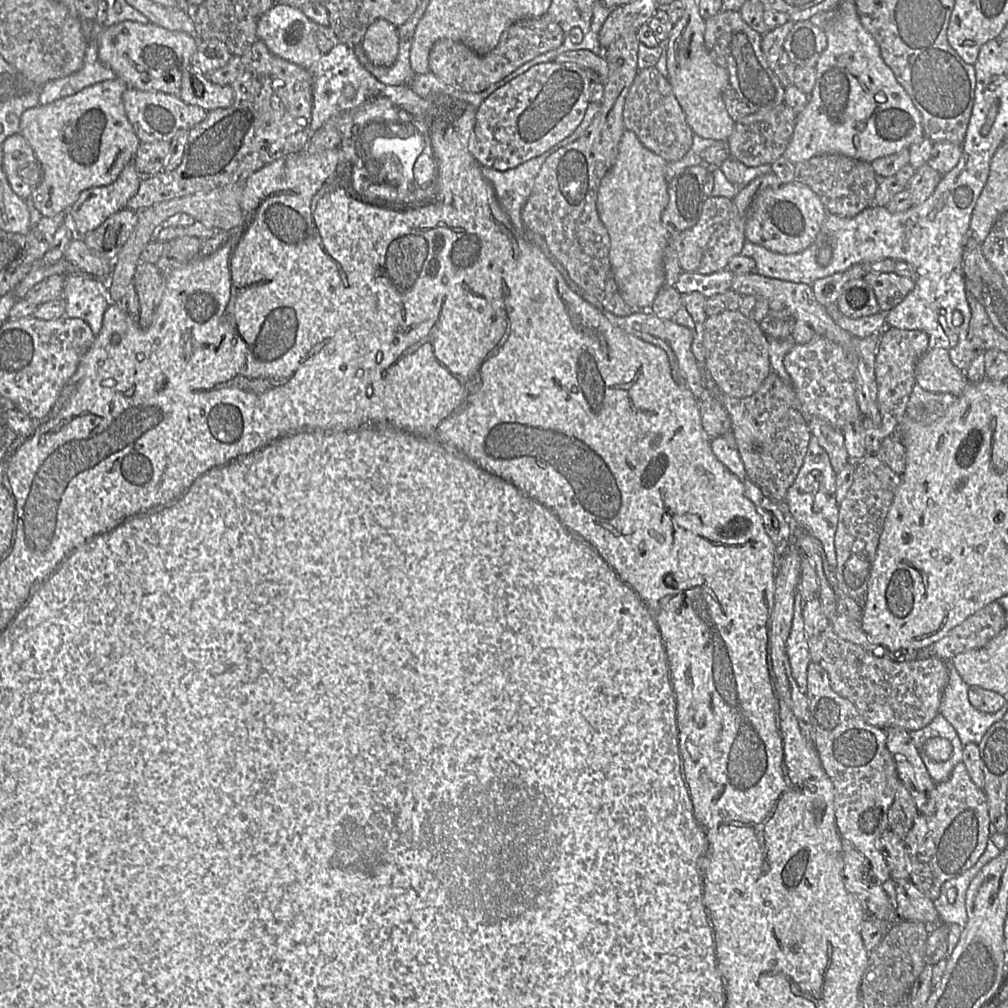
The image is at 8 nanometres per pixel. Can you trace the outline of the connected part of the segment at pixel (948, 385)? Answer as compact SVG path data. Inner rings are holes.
M945 349L928 350L915 368L916 385L933 393L959 396L967 385L965 372L951 361Z

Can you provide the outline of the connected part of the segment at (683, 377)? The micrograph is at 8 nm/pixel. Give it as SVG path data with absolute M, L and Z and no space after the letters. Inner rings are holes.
M649 309L640 310L628 316L616 316L608 312L604 313L615 326L645 342L662 348L668 355L673 375L681 383L684 382L698 400L704 391L708 391L702 380L700 365L692 352L693 335L688 328L677 324L673 320L660 319Z

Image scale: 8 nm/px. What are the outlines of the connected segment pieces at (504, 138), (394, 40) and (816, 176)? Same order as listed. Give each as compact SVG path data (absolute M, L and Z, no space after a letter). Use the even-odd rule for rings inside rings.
M575 63L532 66L493 91L476 109L470 151L481 166L508 170L542 155L572 134L589 106L592 79Z
M377 19L367 29L359 46L367 61L376 66L390 66L398 54L398 28Z
M821 154L795 166L794 181L809 186L820 198L828 213L853 217L871 207L879 177L870 162L841 154Z

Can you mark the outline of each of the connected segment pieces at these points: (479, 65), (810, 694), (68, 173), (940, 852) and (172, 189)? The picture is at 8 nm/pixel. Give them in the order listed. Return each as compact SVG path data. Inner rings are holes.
M545 13L537 18L515 22L503 32L496 47L485 55L478 55L461 42L440 39L430 51L429 69L445 84L456 90L481 92L536 56L557 49L563 42L563 30Z
M813 661L809 664L808 670L807 670L807 687L805 691L806 697L808 699L808 707L809 707L809 713L810 713L810 722L812 724L813 728L813 744L816 747L816 750L819 754L821 764L823 766L823 769L825 770L826 774L831 779L834 791L835 791L835 817L836 817L836 824L837 828L839 830L839 833L844 841L848 841L850 844L852 844L868 861L869 863L869 869L871 870L871 876L872 878L881 884L884 888L884 890L887 892L889 898L892 900L894 904L895 900L895 884L890 878L890 871L889 867L887 865L885 856L883 852L881 851L881 836L885 831L889 828L889 821L888 821L888 814L889 810L893 804L895 794L897 791L897 788L899 784L902 784L896 770L896 764L894 761L894 758L892 754L889 752L887 748L887 734L884 729L873 726L869 724L859 713L856 706L851 702L849 699L842 697L838 693L836 693L831 685L830 678L828 673L819 665L815 664Z
M117 77L22 113L19 133L33 149L43 170L42 180L30 197L42 217L65 213L82 191L113 183L133 161L140 140L122 102L127 87Z
M962 762L956 764L947 781L936 784L930 798L934 800L933 814L919 813L904 842L910 860L911 881L923 894L934 901L940 897L942 885L946 881L963 874L979 860L991 837L991 823L985 793L973 783Z
M257 40L240 57L240 64L239 64L238 73L237 73L236 78L232 82L231 86L232 86L233 91L234 91L234 102L233 102L233 104L230 107L228 107L228 108L219 108L219 109L215 109L213 111L210 111L207 114L206 118L202 122L197 124L195 127L191 128L189 130L189 133L188 133L188 141L187 141L187 144L185 146L183 157L182 157L182 161L179 164L179 166L176 169L172 170L172 171L161 171L161 172L158 172L157 174L155 174L153 176L150 176L150 177L143 177L143 180L140 183L140 186L139 186L139 189L138 189L137 193L128 201L128 203L126 205L126 208L132 209L132 210L135 210L135 211L141 211L144 208L147 208L149 206L152 206L152 205L160 203L160 202L164 202L164 201L171 200L171 199L174 199L174 198L180 198L180 197L184 197L184 196L189 196L189 195L193 195L193 194L205 193L205 192L209 192L209 191L212 191L212 190L215 190L215 189L218 189L218 188L223 188L223 187L226 187L228 185L232 185L232 184L236 184L236 183L243 183L243 188L244 188L245 180L250 175L252 175L254 172L260 170L262 167L266 166L267 164L270 164L270 163L280 159L281 157L284 157L284 156L289 155L289 154L294 154L294 153L300 152L300 151L302 151L302 150L304 150L306 148L306 146L308 144L308 141L309 141L309 139L311 138L311 136L313 134L313 132L311 131L311 127L310 127L310 125L311 125L311 117L312 117L312 78L311 78L311 75L308 73L307 70L305 70L303 67L301 67L301 66L299 66L299 65L297 65L295 63L292 63L292 62L290 62L288 60L285 60L285 59L283 59L283 58L281 58L279 56L274 55L273 53L270 52L270 50L268 49L268 47L265 45L265 43L263 41Z

